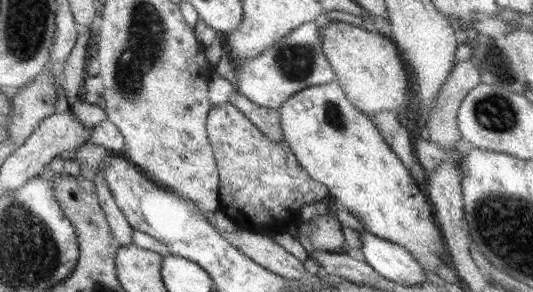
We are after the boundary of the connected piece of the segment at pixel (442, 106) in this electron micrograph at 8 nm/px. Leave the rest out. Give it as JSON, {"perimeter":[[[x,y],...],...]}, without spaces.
{"perimeter":[[[470,60],[457,63],[451,75],[447,77],[447,81],[444,83],[440,93],[438,93],[436,105],[434,105],[434,109],[430,111],[430,116],[427,118],[426,123],[424,123],[430,130],[431,141],[438,143],[448,154],[454,152],[454,148],[457,148],[458,142],[463,139],[458,130],[457,115],[465,96],[468,95],[468,92],[473,87],[480,84],[480,75],[478,69],[475,68],[476,65],[473,65]]]}

